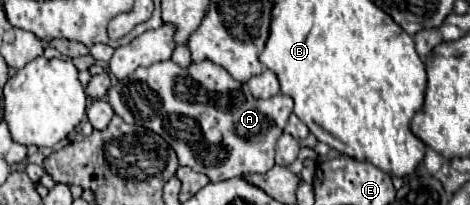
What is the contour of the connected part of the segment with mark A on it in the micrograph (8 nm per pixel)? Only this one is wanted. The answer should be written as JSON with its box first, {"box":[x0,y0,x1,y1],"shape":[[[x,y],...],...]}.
{"box":[108,60,292,182],"shape":[[[172,60],[156,62],[150,68],[138,68],[132,76],[118,80],[108,90],[108,102],[124,122],[138,124],[160,134],[174,148],[180,166],[206,174],[212,182],[252,172],[268,172],[275,165],[276,140],[284,132],[288,116],[292,114],[290,96],[276,94],[268,100],[254,98],[246,84],[234,80],[222,66],[212,64],[210,60],[190,64],[188,68],[180,68]]]}

